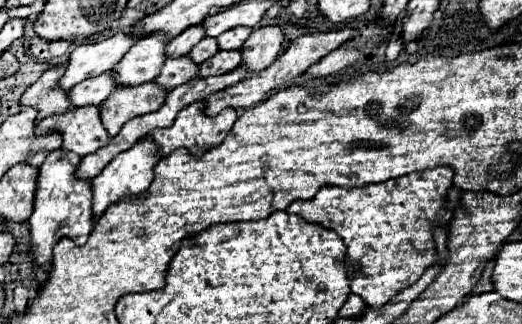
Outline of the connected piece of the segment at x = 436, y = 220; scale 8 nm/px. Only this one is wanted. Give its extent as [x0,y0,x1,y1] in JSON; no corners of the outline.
[286,166,454,308]

